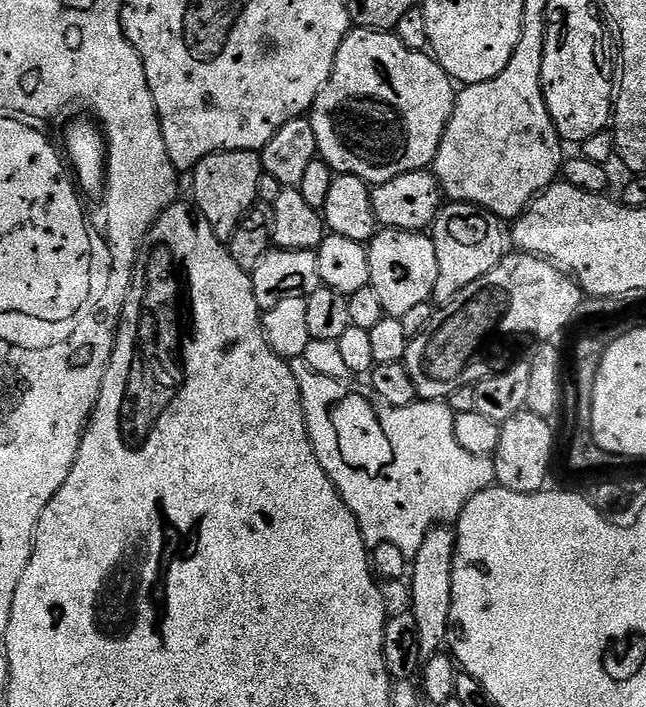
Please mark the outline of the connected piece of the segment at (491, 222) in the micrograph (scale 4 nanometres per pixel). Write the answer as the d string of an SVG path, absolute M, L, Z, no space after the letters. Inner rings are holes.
M452 202L441 207L440 215L436 217L436 223L430 228L430 235L438 254L438 282L434 286L432 295L432 300L437 305L449 304L457 294L466 290L466 286L470 286L470 282L478 282L478 278L482 278L490 270L494 270L494 266L506 252L506 248L504 248L506 236L505 233L504 236L500 233L500 227L502 227L501 221L491 212L485 212L472 204Z

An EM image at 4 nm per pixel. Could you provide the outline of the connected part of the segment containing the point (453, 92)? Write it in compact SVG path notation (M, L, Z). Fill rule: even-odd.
M353 27L348 35L344 37L342 46L338 50L338 58L334 62L334 70L330 74L326 86L322 86L318 98L312 104L310 119L314 126L314 138L316 139L316 151L319 159L327 162L333 173L357 176L370 186L385 184L390 182L390 178L398 178L407 172L418 172L427 169L435 161L438 154L438 146L442 142L444 131L452 117L457 95L458 92L454 87L452 77L447 76L439 62L429 55L427 51L415 52L410 50L391 31L376 31L370 28Z

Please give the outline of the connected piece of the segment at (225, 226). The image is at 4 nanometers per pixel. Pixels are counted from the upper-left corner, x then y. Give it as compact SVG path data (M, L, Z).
M215 152L194 169L195 207L210 222L210 230L219 240L229 241L242 218L257 203L258 178L262 165L254 152Z

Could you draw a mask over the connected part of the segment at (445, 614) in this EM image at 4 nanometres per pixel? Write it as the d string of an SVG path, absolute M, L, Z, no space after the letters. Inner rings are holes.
M437 526L428 532L412 557L410 577L410 613L418 630L421 661L437 655L448 639L450 602L452 601L453 554L456 548L455 533L446 526Z

